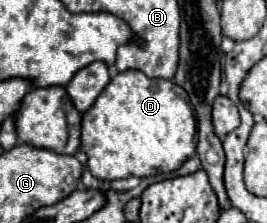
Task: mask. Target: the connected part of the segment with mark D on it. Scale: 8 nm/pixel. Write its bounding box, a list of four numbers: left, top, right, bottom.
[80,69,196,181]

